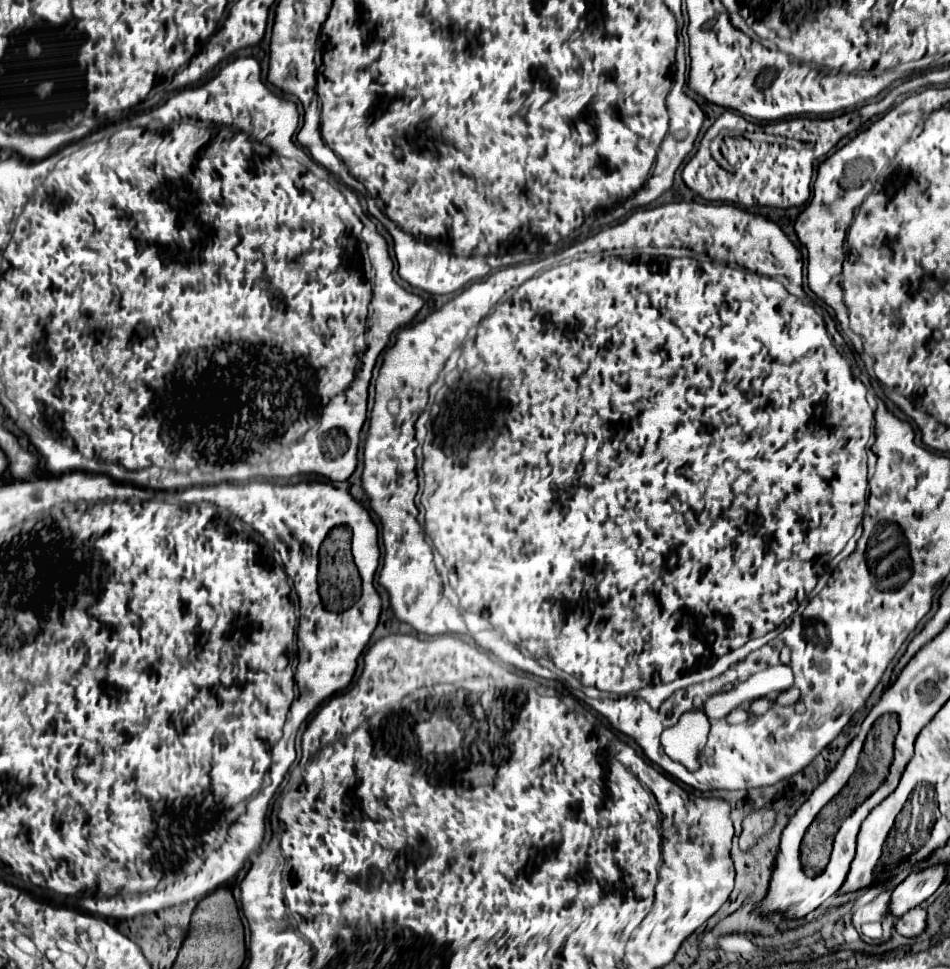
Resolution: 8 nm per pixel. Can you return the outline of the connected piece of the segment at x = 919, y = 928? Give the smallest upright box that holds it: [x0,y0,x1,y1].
[896,907,926,937]

